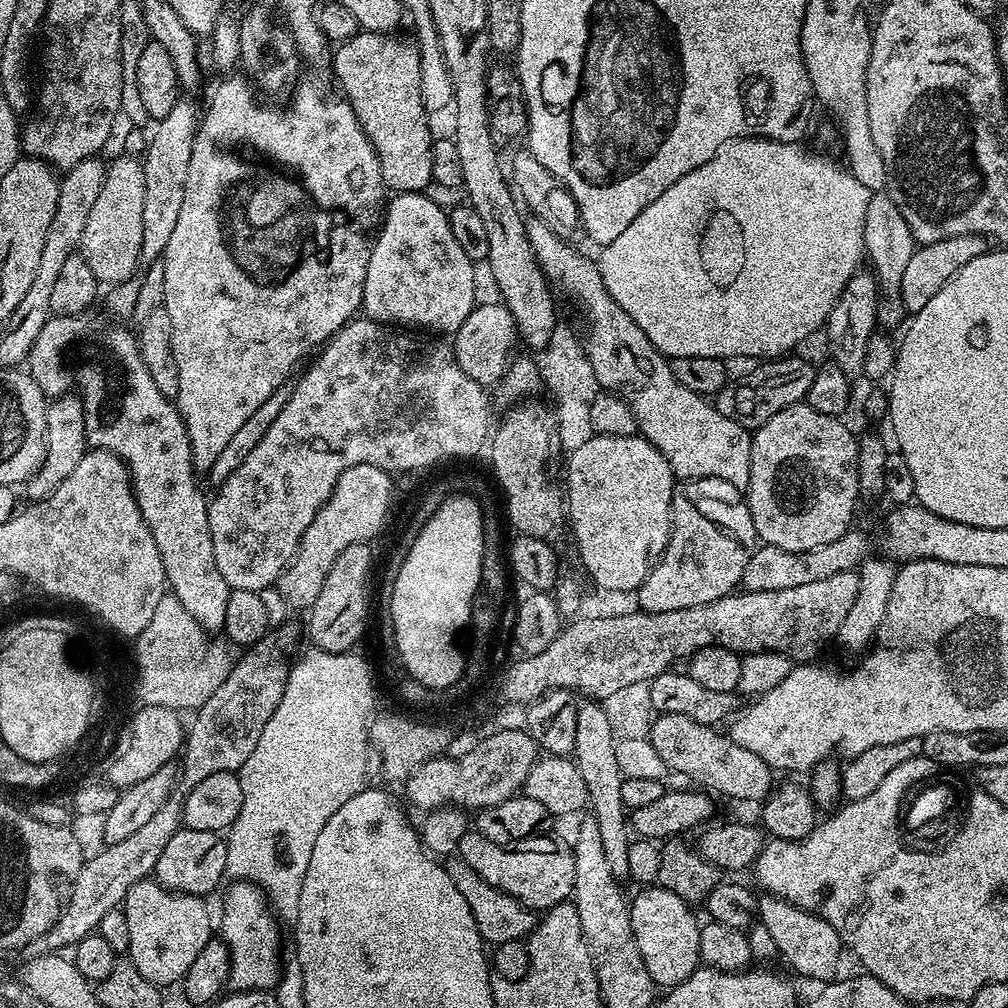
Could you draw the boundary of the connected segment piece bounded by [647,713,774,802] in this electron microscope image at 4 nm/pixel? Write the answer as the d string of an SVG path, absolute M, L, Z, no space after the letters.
M659 713L651 723L647 739L669 771L684 773L693 783L696 781L709 791L716 790L736 800L766 800L774 788L774 770L758 754L743 749L729 735L716 731L714 726L696 722L686 715Z

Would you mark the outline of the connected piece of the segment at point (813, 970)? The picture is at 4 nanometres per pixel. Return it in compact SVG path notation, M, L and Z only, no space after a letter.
M764 898L760 904L759 923L768 931L770 938L774 938L777 953L800 976L809 976L812 980L831 982L837 979L836 967L840 964L842 945L840 936L830 926L827 918L815 916L796 904L789 904L787 900L779 898Z

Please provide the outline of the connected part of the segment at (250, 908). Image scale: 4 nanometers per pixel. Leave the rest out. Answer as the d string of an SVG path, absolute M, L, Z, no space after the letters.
M247 882L229 883L228 893L224 896L224 909L218 916L218 936L228 947L230 962L228 963L227 983L237 992L262 992L275 989L282 975L282 958L262 956L262 906L270 906L265 893L254 884Z

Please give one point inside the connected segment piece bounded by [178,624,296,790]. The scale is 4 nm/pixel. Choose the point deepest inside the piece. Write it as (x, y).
(227, 727)

